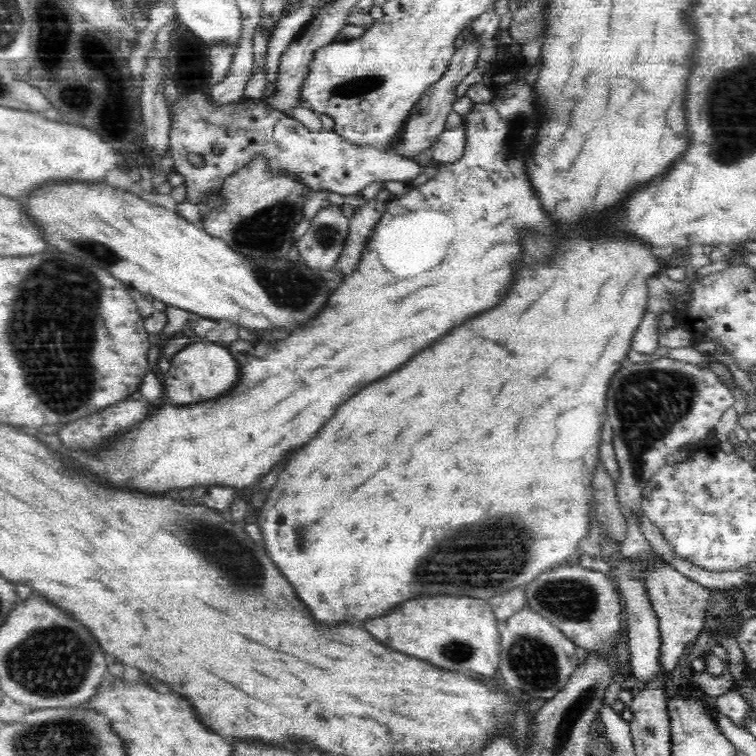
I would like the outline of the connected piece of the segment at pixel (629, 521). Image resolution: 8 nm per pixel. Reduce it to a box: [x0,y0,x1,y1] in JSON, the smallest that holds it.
[606,357,736,558]

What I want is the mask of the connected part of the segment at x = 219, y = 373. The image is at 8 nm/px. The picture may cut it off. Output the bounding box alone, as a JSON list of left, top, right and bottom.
[163,339,240,406]

